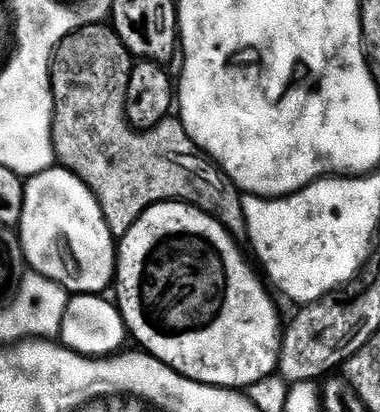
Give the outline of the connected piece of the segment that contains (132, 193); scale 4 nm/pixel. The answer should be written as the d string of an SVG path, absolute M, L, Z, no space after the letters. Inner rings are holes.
M89 22L84 28L79 28L72 32L67 38L63 38L63 42L59 42L59 46L53 55L53 154L56 163L60 167L65 168L71 174L75 174L85 183L91 190L91 194L95 194L95 198L99 202L99 206L103 210L103 218L107 222L107 226L111 230L114 238L120 238L127 234L127 230L131 230L131 226L136 220L143 215L151 207L152 204L163 204L166 202L176 202L179 204L190 204L192 208L203 210L211 218L215 218L221 223L229 235L234 238L248 237L247 222L243 214L243 202L241 189L234 186L230 182L229 177L204 154L198 154L197 144L189 137L187 130L182 126L180 119L170 118L159 122L151 130L138 130L132 128L129 124L127 115L127 82L131 78L131 70L135 63L134 57L131 55L125 43L119 38L119 34L108 23L105 22Z

